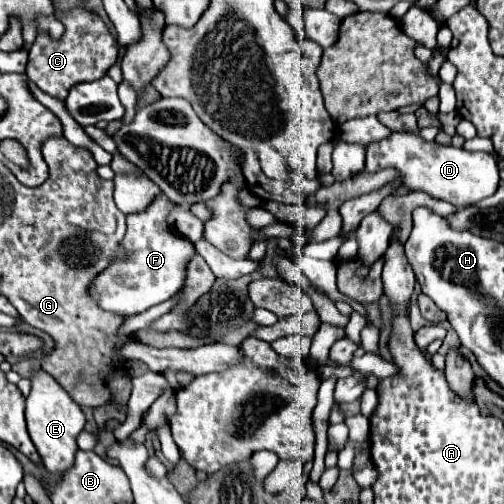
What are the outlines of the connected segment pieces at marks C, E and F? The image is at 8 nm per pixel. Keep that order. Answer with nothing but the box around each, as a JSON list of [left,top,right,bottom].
[[26,9,118,99],[26,371,84,473],[88,191,196,317]]

